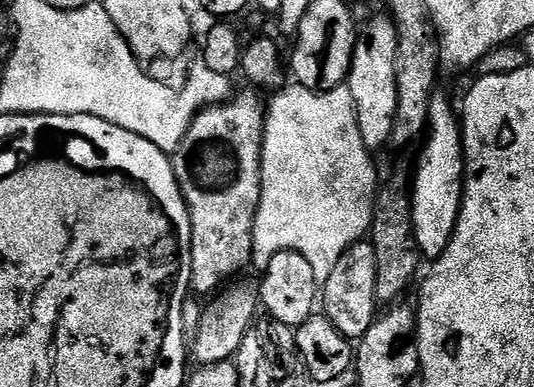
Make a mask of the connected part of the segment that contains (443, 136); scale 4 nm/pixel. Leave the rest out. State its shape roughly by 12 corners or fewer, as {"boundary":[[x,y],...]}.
{"boundary":[[445,97],[429,103],[425,162],[411,183],[420,252],[457,226],[465,147]]}

